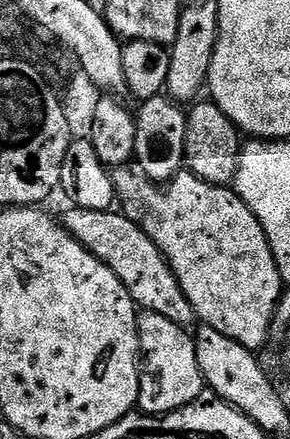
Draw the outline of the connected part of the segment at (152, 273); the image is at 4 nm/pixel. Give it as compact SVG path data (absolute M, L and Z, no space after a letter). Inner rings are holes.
M76 206L62 216L62 224L72 237L78 239L99 261L106 263L119 279L132 297L135 304L146 310L166 316L171 322L190 327L195 324L196 316L189 300L186 299L177 277L173 275L160 248L153 243L148 235L134 224L124 214L108 210L86 211Z

